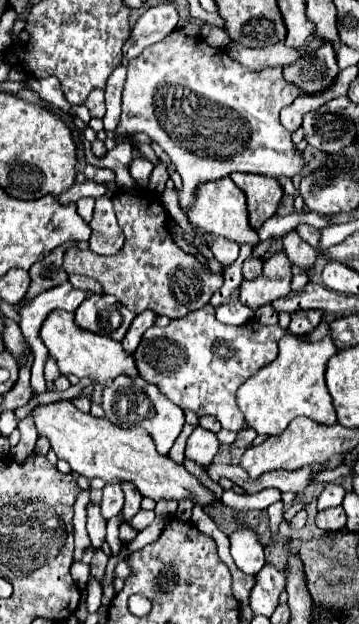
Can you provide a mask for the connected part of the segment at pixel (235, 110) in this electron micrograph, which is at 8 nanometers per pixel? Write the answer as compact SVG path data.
M176 28L164 40L152 44L128 62L128 80L122 92L122 116L114 132L118 136L144 132L164 148L182 176L178 202L180 208L188 212L204 182L226 178L232 172L252 172L272 178L294 178L304 172L308 162L292 142L290 132L280 124L280 110L292 104L300 94L302 90L282 76L282 68L252 72L224 50L208 46L200 36L188 36L182 28Z

